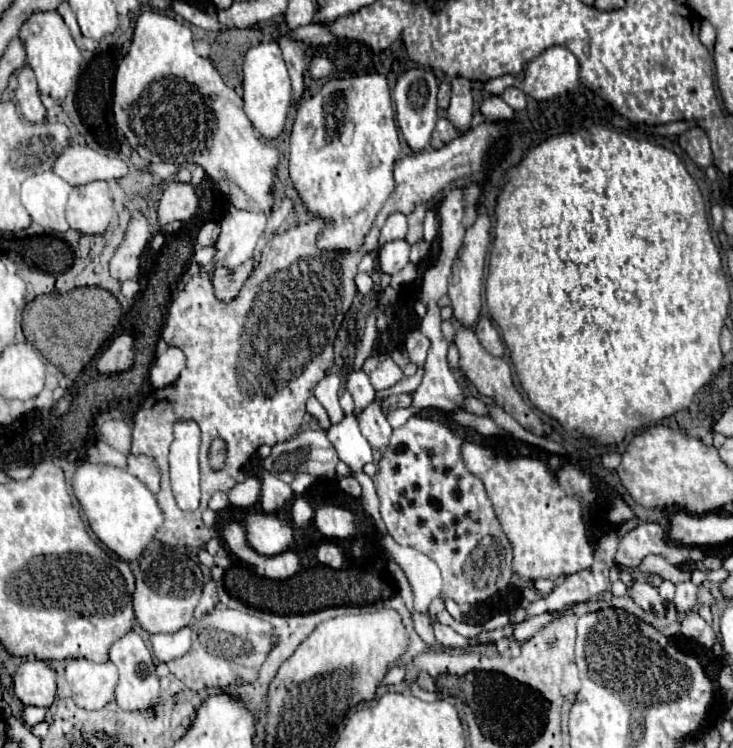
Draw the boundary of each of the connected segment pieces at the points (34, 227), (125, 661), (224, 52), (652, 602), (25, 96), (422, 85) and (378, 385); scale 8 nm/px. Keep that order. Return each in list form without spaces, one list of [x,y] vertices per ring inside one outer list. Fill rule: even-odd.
[[[53,171],[37,173],[25,179],[21,185],[21,203],[31,215],[27,235],[65,233],[69,229],[65,219],[69,193],[71,185],[59,179]]]
[[[129,631],[121,639],[117,639],[109,649],[109,659],[119,669],[119,681],[115,687],[115,699],[121,709],[127,711],[145,711],[157,703],[159,697],[159,681],[155,677],[155,665],[151,653],[137,631]]]
[[[223,29],[213,43],[213,65],[229,87],[239,87],[243,81],[241,65],[245,51],[253,45],[251,35],[263,35],[259,29]]]
[[[633,579],[633,585],[627,589],[627,593],[645,611],[651,609],[655,613],[661,613],[665,609],[665,599],[661,599],[659,593],[657,593],[657,589],[653,585],[649,585],[647,581]]]
[[[29,65],[21,67],[19,73],[17,73],[17,79],[19,79],[19,87],[15,91],[15,97],[19,101],[23,117],[31,123],[43,121],[45,119],[45,105],[39,99],[37,81],[35,81],[35,75],[33,75],[31,67]]]
[[[411,69],[405,75],[397,79],[397,85],[393,89],[395,99],[395,117],[397,125],[403,133],[405,143],[411,147],[413,153],[423,153],[431,145],[431,137],[435,131],[435,125],[439,121],[437,115],[437,79],[431,69]]]
[[[375,355],[375,357],[365,359],[363,371],[371,377],[371,385],[377,391],[389,389],[405,379],[403,369],[389,355]]]

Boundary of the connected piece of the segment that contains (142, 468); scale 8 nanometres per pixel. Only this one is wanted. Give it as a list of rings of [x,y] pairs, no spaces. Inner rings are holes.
[[[129,455],[129,463],[127,463],[127,471],[135,477],[139,477],[153,493],[159,491],[159,481],[161,481],[161,473],[157,463],[151,457],[135,457]]]

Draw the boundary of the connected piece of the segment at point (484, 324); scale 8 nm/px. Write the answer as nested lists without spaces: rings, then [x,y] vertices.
[[[481,317],[475,325],[475,333],[481,341],[481,345],[485,347],[487,353],[491,353],[493,357],[501,357],[503,355],[503,343],[501,337],[497,333],[497,329],[491,325],[491,321],[487,317]]]

